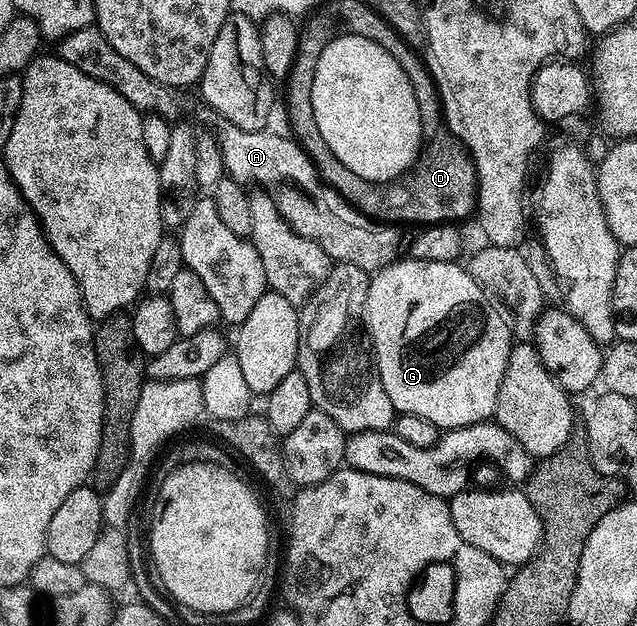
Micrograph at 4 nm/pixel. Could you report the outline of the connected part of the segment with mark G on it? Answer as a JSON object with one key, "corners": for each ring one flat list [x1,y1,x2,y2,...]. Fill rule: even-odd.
{"corners":[[400,257,397,258,396,262,389,263,387,267,375,272,368,280,362,323,363,326,368,326,366,335,370,340,370,351,376,360,376,371,382,381,382,389,386,389,386,397,390,397,392,402,393,412,401,415,413,414,414,417,425,418,426,421,432,422,439,429,474,425,491,420,495,416,498,389,502,385,506,365,510,361,514,336,505,312,493,302,488,292,480,288,478,281,474,281,474,277,459,262,443,263,442,261,422,261,421,259]]}

